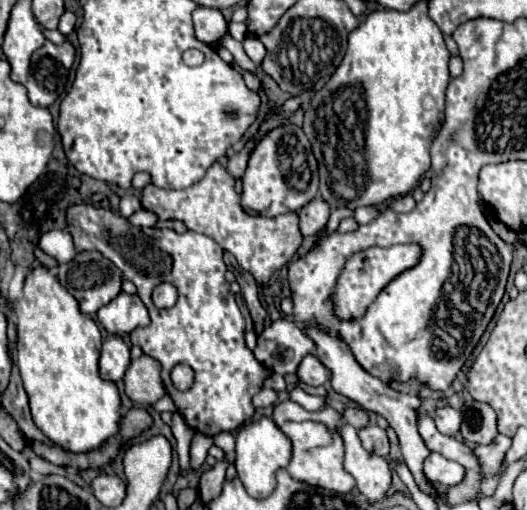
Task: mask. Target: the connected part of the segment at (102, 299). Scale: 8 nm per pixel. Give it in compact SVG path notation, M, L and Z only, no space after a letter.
M79 252L71 262L59 264L57 280L63 284L63 288L67 288L67 292L71 292L71 296L75 296L79 310L89 316L93 316L121 292L121 272L99 252Z

